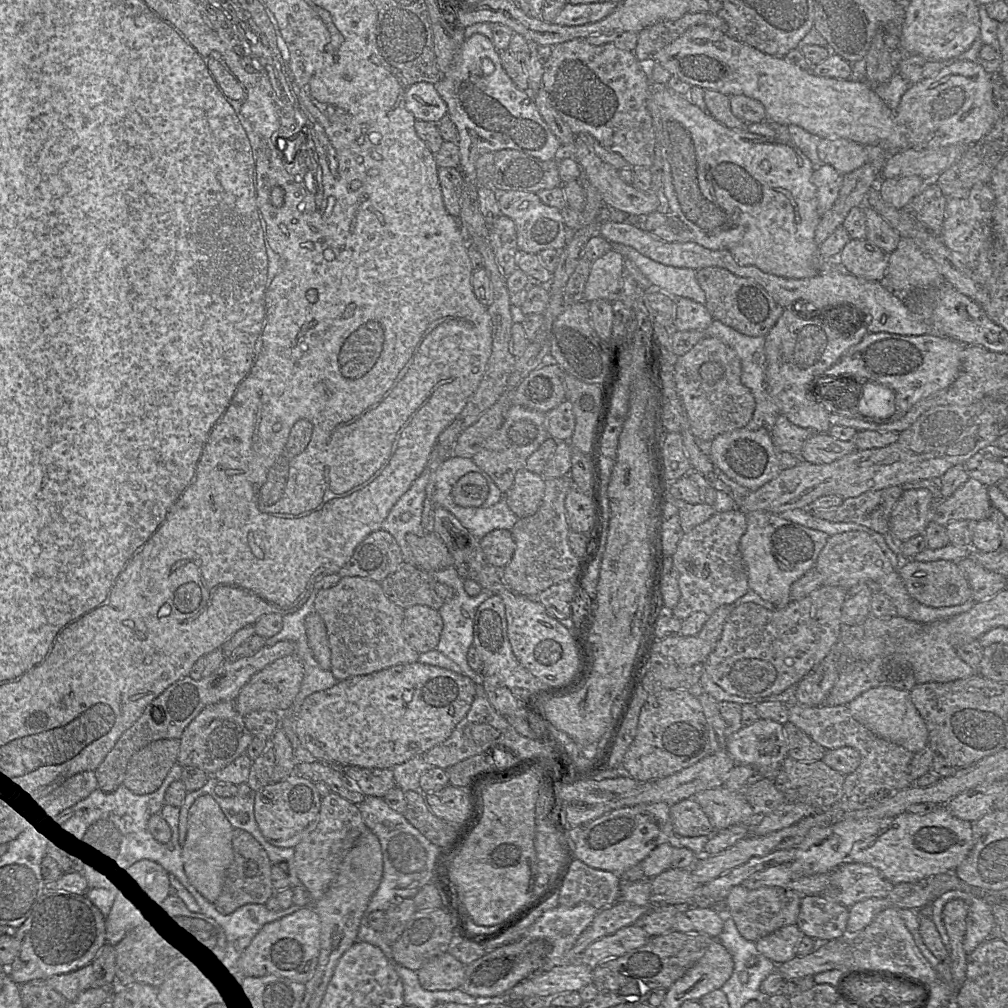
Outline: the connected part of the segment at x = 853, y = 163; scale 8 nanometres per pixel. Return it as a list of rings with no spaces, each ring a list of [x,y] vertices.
[[[822,138],[818,144],[819,159],[845,175],[869,162],[865,147],[855,141]]]

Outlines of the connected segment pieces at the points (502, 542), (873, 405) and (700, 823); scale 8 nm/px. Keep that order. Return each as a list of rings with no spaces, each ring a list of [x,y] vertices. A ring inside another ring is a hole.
[[[496,529],[479,540],[486,562],[495,568],[504,568],[515,550],[512,534],[506,529]]]
[[[863,381],[858,409],[863,416],[871,420],[889,421],[896,412],[895,393],[879,383]]]
[[[694,798],[670,806],[670,819],[676,836],[711,836],[715,830],[708,816]]]

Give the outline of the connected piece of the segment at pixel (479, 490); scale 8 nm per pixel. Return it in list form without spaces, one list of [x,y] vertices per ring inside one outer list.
[[[478,472],[460,477],[452,489],[454,502],[462,507],[481,507],[488,495],[486,479]]]

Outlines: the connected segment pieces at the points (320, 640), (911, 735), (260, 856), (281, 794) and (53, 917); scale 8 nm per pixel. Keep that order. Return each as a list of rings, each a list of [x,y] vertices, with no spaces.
[[[312,611],[305,618],[308,645],[318,665],[324,670],[331,669],[331,650],[327,629],[321,616]]]
[[[893,687],[871,688],[853,699],[847,707],[853,718],[880,738],[898,744],[912,753],[919,752],[928,745],[926,723],[911,701],[909,691]]]
[[[234,829],[232,835],[233,860],[229,865],[220,896],[214,905],[225,915],[246,904],[265,904],[276,891],[272,885],[272,862],[263,846],[247,831]]]
[[[294,772],[284,780],[270,783],[256,792],[254,813],[263,836],[279,848],[294,848],[306,837],[317,822],[321,796],[315,784]]]
[[[67,891],[44,892],[31,914],[17,929],[12,930],[12,933],[18,942],[18,952],[8,966],[8,976],[18,985],[78,970],[89,964],[106,944],[105,917],[86,896]]]

